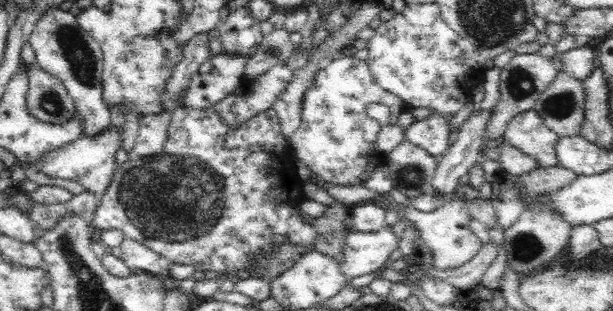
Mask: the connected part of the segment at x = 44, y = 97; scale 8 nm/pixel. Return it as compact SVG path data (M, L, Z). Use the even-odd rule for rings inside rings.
M38 67L29 71L27 112L37 122L63 126L76 117L75 106L60 81Z

